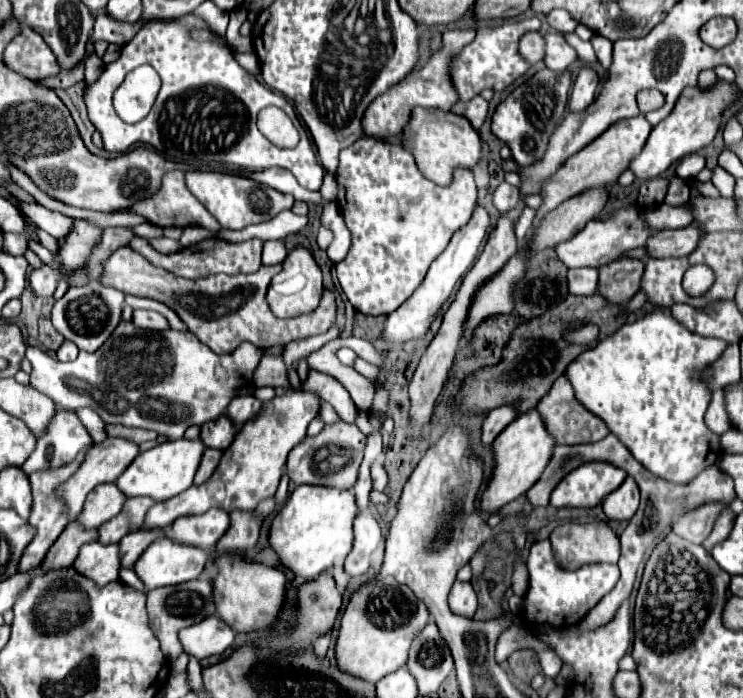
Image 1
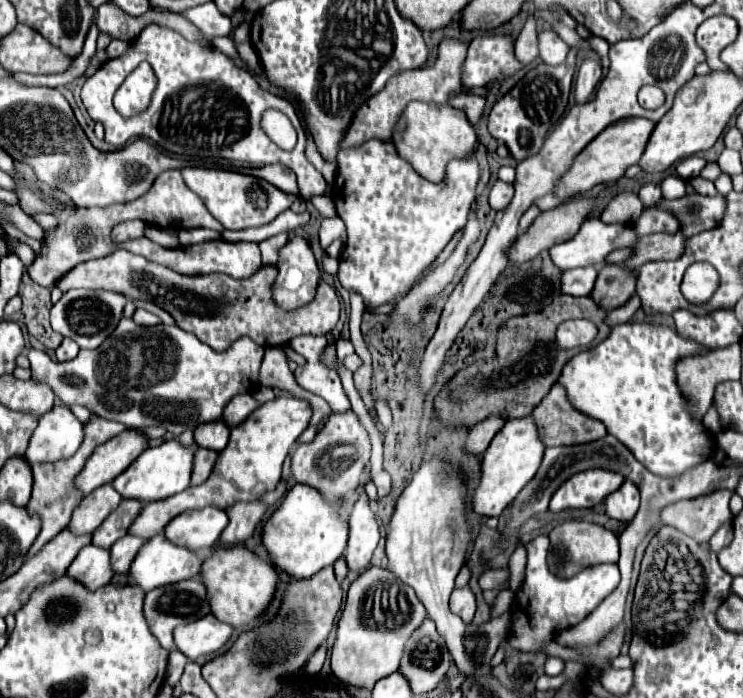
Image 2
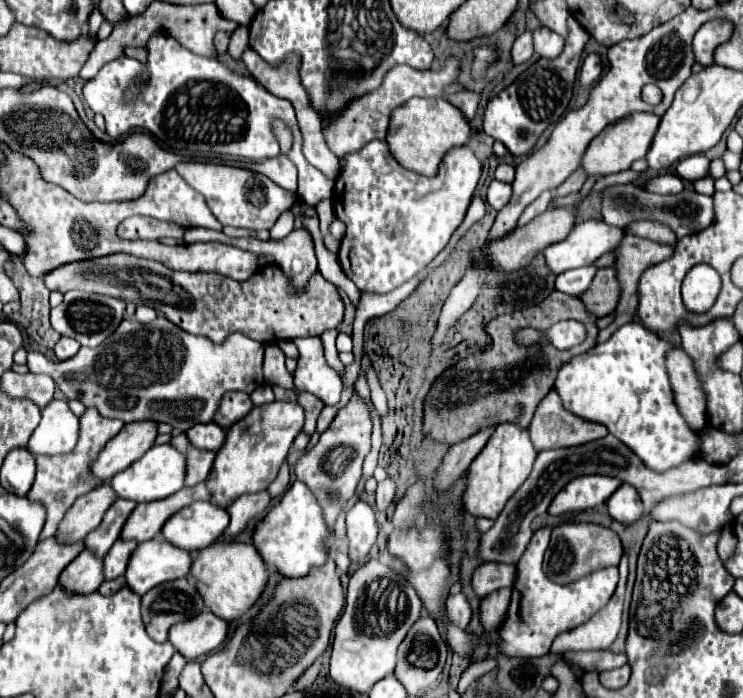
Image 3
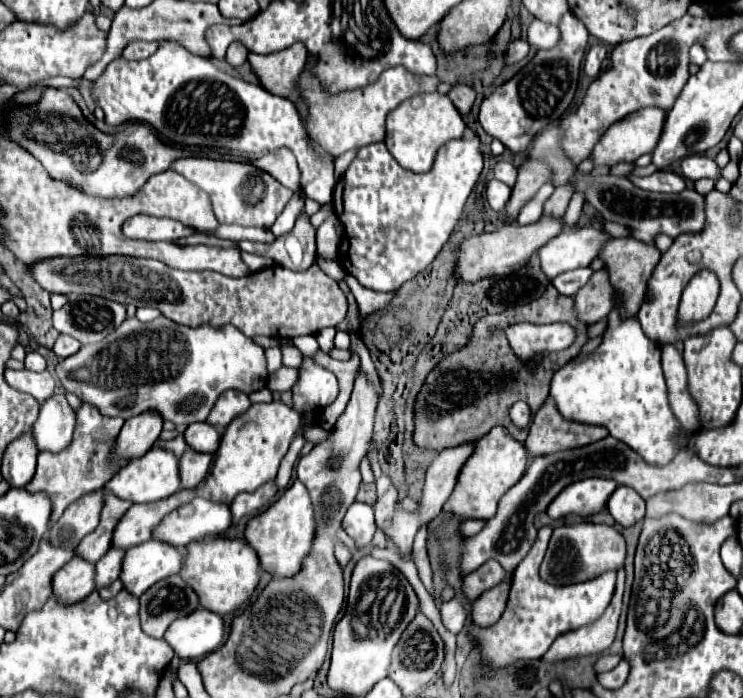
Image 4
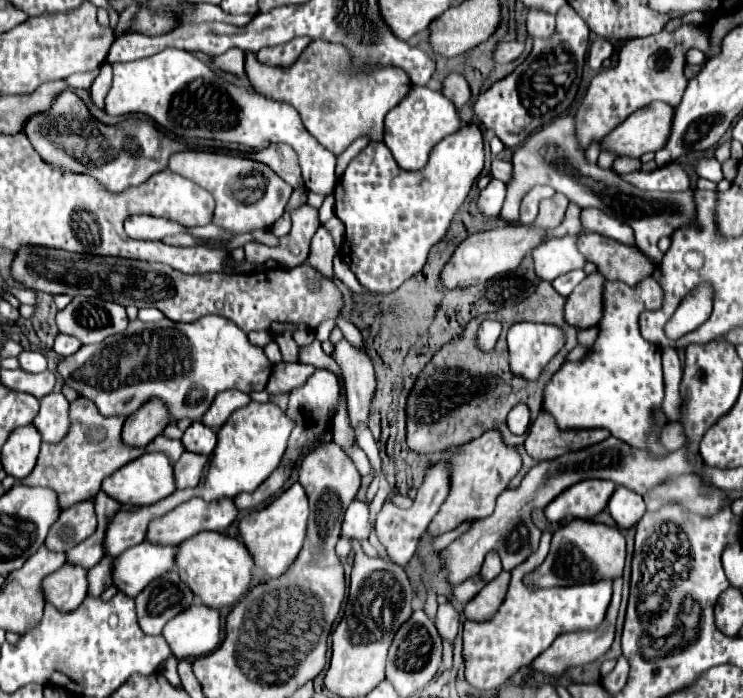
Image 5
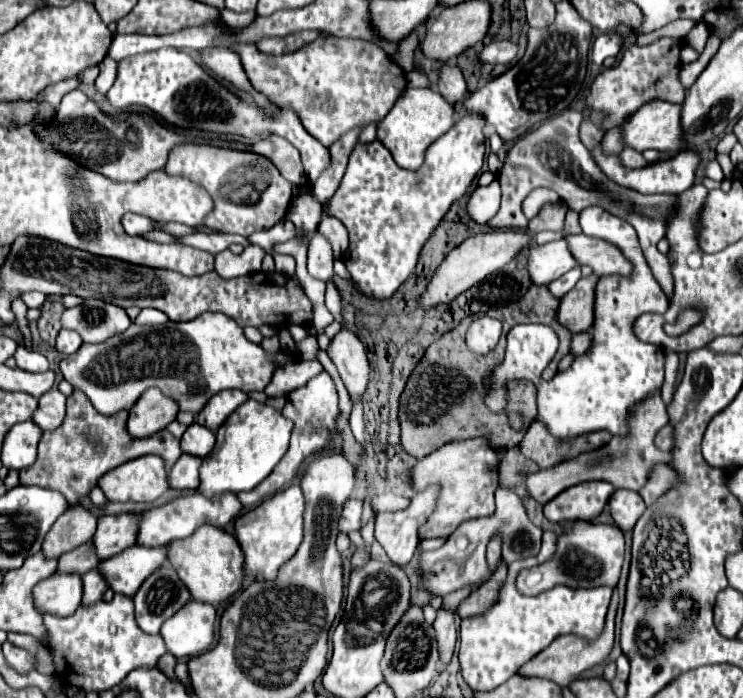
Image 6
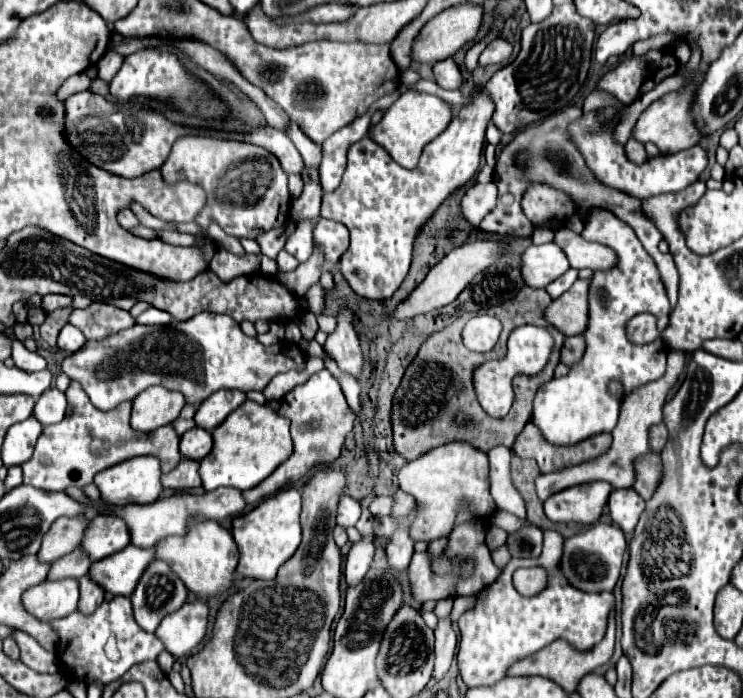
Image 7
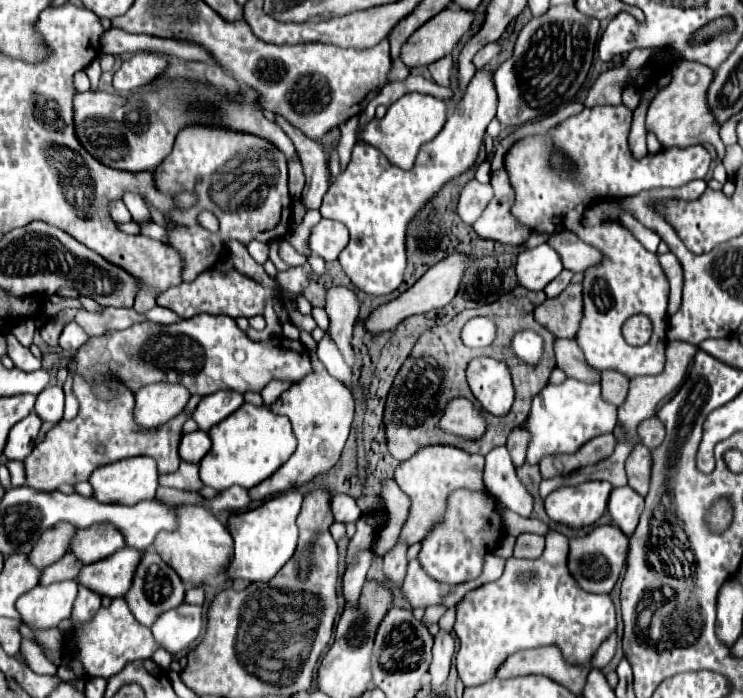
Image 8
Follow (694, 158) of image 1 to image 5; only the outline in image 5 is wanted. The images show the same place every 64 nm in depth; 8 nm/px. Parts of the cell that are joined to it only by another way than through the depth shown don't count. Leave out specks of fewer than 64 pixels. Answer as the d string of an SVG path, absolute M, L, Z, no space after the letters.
M704 158L700 162L696 162L696 172L700 178L712 180L712 182L720 182L722 180L722 170L720 170L720 162L716 158Z

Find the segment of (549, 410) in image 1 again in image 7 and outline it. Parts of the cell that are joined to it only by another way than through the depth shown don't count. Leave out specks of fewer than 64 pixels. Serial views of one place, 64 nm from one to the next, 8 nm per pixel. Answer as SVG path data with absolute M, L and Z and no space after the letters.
M526 424L524 430L518 434L518 438L514 440L512 452L518 458L534 458L540 466L540 472L548 474L598 458L606 454L610 444L612 444L612 436L592 436L568 448L550 446L534 424Z

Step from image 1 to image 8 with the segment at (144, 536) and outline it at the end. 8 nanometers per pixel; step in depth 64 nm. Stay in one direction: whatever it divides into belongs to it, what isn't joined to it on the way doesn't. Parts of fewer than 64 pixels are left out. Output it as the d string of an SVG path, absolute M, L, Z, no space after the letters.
M78 586L78 596L72 606L72 620L74 622L90 622L100 608L100 596L84 586Z

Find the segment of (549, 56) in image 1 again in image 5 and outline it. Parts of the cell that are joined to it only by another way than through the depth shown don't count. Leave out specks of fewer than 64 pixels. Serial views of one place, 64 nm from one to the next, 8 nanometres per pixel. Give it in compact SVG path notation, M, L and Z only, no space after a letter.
M528 8L528 34L538 38L548 38L554 32L554 16L540 10L540 8Z

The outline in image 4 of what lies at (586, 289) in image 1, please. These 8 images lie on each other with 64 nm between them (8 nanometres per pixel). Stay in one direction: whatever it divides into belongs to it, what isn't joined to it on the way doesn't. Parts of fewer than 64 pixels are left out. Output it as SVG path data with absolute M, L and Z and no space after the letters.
M578 268L578 270L570 270L570 272L564 272L560 274L558 278L552 280L552 284L556 286L556 290L560 294L566 294L566 296L574 296L576 290L580 286L586 284L586 280L590 280L592 276L592 270L590 268Z

